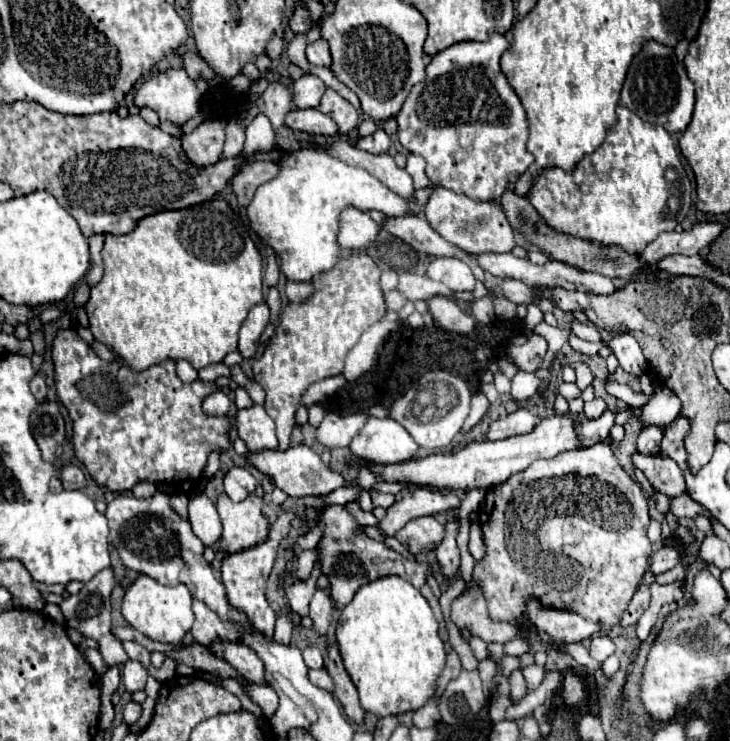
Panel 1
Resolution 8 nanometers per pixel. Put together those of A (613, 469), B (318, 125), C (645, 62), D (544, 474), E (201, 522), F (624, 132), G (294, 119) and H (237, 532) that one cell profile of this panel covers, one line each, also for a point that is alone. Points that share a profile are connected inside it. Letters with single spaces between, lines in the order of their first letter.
A D
B G
C
E
F
H

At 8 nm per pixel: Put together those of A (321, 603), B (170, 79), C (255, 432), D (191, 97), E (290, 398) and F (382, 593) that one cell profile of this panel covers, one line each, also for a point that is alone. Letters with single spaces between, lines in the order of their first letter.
A
B D
C
E
F

